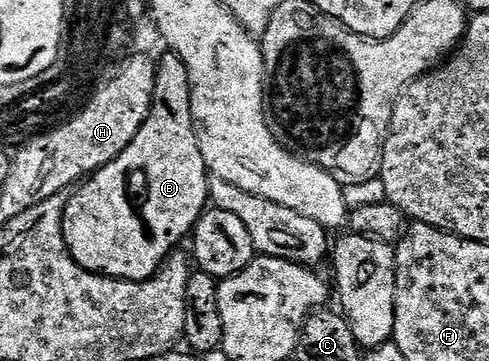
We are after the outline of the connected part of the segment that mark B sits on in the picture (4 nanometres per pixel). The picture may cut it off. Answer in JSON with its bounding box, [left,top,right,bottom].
[63,54,209,281]

